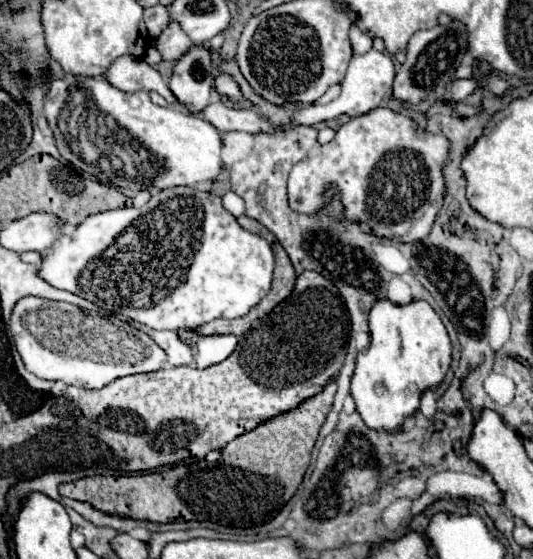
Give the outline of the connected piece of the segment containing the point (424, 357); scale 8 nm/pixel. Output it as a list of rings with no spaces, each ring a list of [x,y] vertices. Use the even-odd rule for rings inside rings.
[[[389,300],[377,302],[377,306],[373,306],[373,310],[369,312],[369,336],[371,336],[369,346],[357,354],[357,366],[351,380],[351,396],[367,428],[397,432],[403,426],[405,418],[413,416],[419,410],[419,396],[443,382],[451,366],[453,346],[441,318],[423,300],[415,300],[407,306],[397,306]]]

